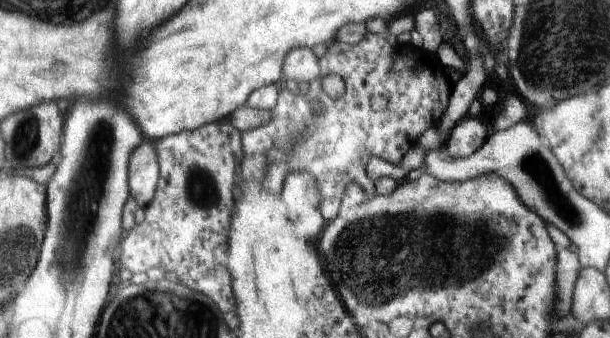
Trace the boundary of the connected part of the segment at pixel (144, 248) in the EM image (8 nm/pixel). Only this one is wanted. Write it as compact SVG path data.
M228 120L208 123L199 129L169 135L156 141L156 149L162 168L162 177L156 192L155 200L145 209L147 218L143 224L136 224L122 242L123 262L131 272L149 272L153 268L161 268L165 272L177 272L179 280L191 290L209 294L213 304L219 306L221 312L235 310L235 298L231 292L231 274L225 268L227 264L227 230L231 224L231 208L233 208L233 174L237 168L235 154L241 152L239 130Z

